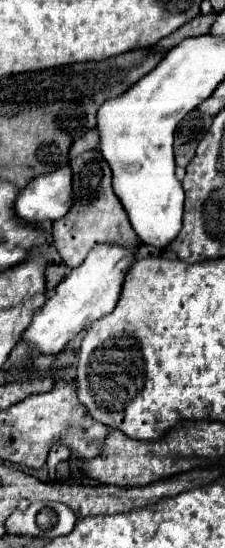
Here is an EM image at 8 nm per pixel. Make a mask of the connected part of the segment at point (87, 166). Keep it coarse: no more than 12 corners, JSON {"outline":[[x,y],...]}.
{"outline":[[99,149],[73,157],[75,203],[53,225],[67,267],[97,243],[135,249]]}

